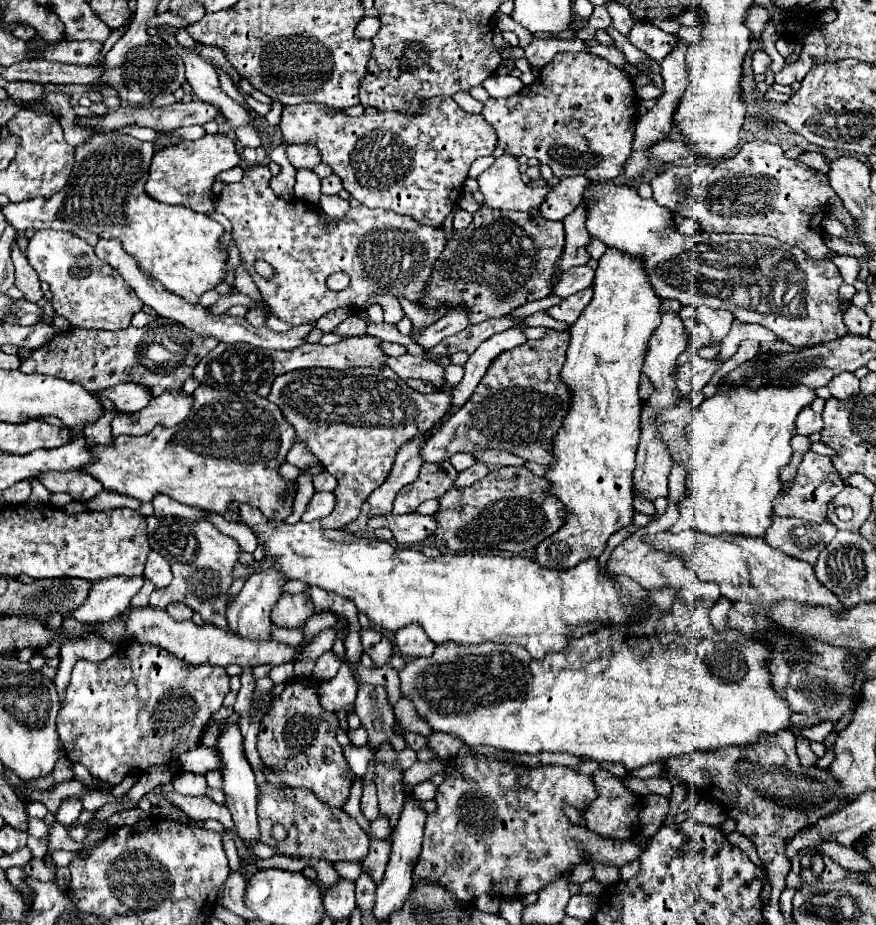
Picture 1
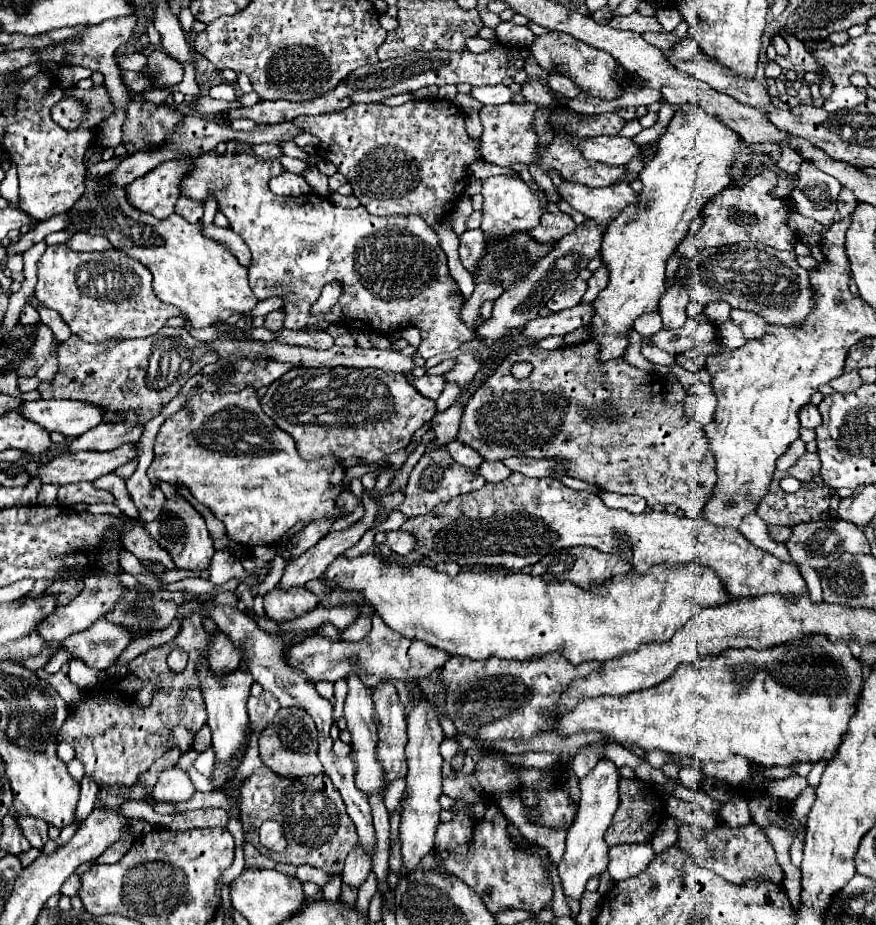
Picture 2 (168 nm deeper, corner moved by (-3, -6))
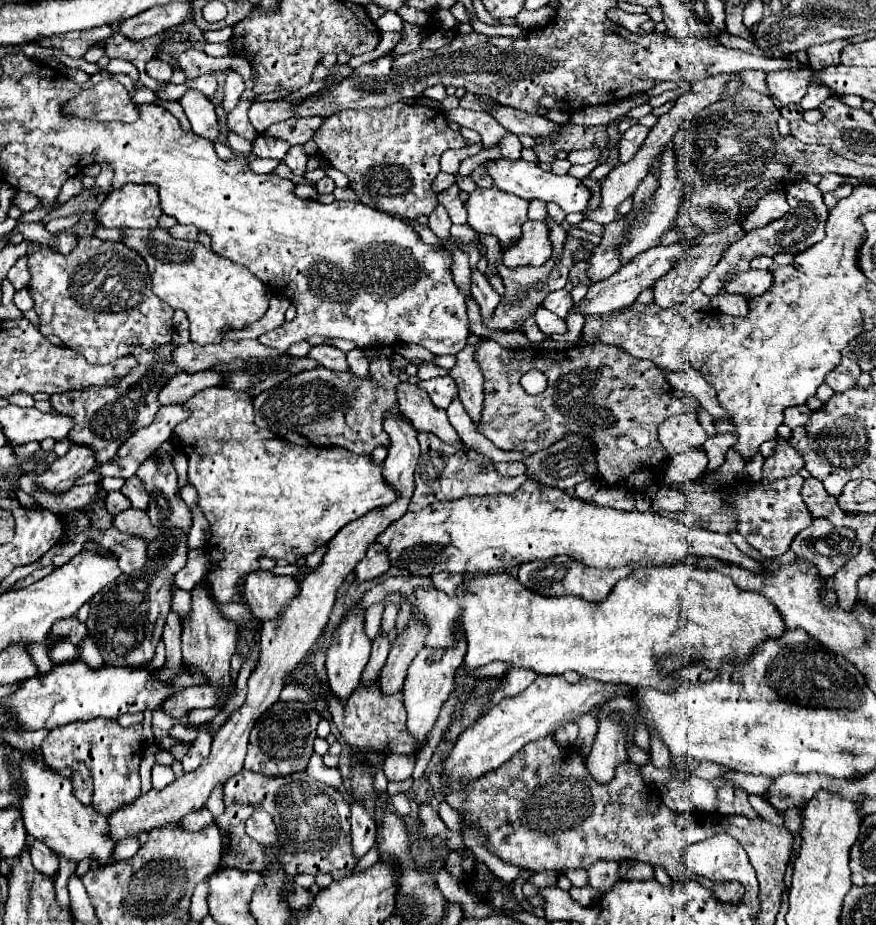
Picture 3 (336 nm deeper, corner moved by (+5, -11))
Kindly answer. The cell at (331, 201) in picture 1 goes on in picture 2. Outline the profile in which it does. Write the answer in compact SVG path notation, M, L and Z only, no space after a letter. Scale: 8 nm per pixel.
M309 166L307 174L305 174L305 180L313 188L315 194L319 194L323 198L329 198L331 196L331 190L329 190L329 184L327 184L327 176L321 174L315 166Z

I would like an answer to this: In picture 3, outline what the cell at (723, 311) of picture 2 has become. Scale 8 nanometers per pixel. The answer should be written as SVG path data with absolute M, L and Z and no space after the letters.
M803 177L791 181L787 185L787 203L789 203L789 213L783 215L781 219L765 225L765 227L759 227L759 229L753 229L751 233L747 233L739 243L731 245L721 261L711 269L711 275L705 277L705 281L701 283L701 291L709 297L715 297L715 293L719 293L725 285L725 279L731 279L735 271L747 271L749 269L749 261L757 255L767 255L767 257L773 257L777 253L791 253L791 255L797 255L797 253L803 253L807 247L815 245L817 241L823 239L825 235L825 221L827 221L827 207L823 203L823 195L821 191L817 191L815 185L807 183Z

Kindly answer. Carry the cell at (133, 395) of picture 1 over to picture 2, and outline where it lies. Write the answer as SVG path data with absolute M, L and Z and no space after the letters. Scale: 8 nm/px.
M35 400L23 406L21 414L49 432L61 432L65 436L81 436L89 428L95 428L103 422L105 410L79 400Z

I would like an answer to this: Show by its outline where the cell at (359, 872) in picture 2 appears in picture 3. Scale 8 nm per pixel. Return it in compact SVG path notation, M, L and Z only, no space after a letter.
M361 803L351 805L351 835L353 835L353 851L357 857L363 857L377 839L375 821Z

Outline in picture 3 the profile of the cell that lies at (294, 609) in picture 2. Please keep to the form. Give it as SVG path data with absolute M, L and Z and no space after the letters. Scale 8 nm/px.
M253 571L245 577L243 593L249 601L251 613L259 621L275 619L287 599L293 599L297 581L289 575L273 575L271 571Z

